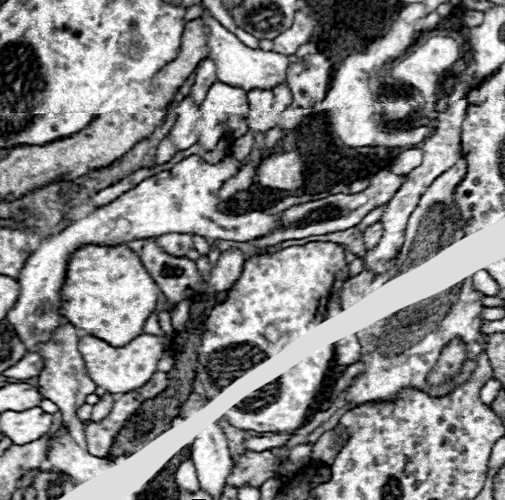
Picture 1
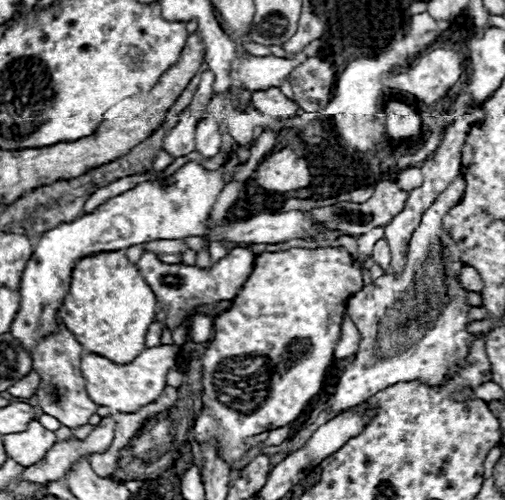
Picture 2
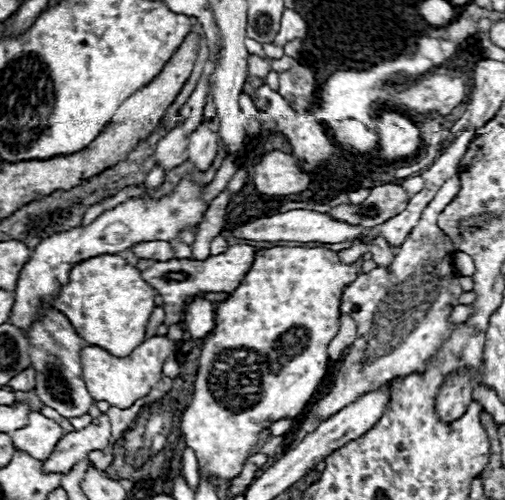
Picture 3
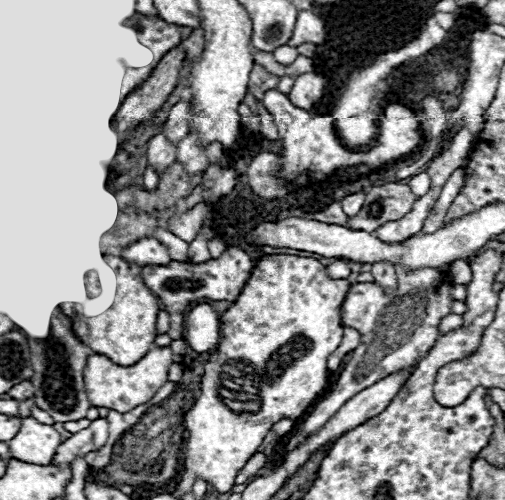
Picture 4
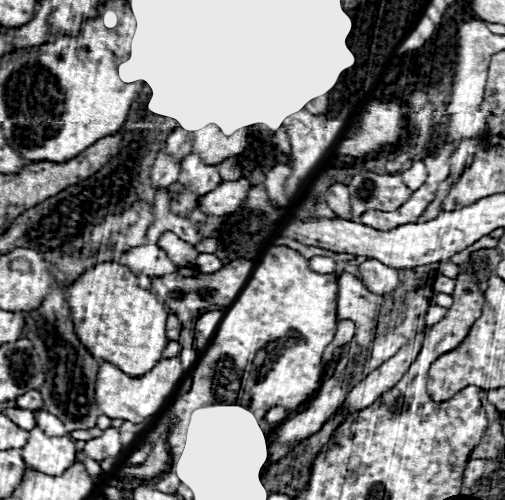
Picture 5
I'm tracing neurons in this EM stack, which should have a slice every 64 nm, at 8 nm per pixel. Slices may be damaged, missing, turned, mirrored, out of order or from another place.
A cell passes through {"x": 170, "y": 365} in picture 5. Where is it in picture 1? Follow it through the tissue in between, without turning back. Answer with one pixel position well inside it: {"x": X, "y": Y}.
{"x": 120, "y": 370}

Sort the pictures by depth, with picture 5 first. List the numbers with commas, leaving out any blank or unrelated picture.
5, 4, 3, 2, 1

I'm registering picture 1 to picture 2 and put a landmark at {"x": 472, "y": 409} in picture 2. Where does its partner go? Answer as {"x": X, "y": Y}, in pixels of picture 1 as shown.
{"x": 473, "y": 408}

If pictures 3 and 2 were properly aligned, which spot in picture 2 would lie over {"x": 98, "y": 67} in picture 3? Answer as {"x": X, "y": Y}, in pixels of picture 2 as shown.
{"x": 97, "y": 73}

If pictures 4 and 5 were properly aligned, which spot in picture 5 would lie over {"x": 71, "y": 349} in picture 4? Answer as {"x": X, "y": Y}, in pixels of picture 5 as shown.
{"x": 81, "y": 356}

